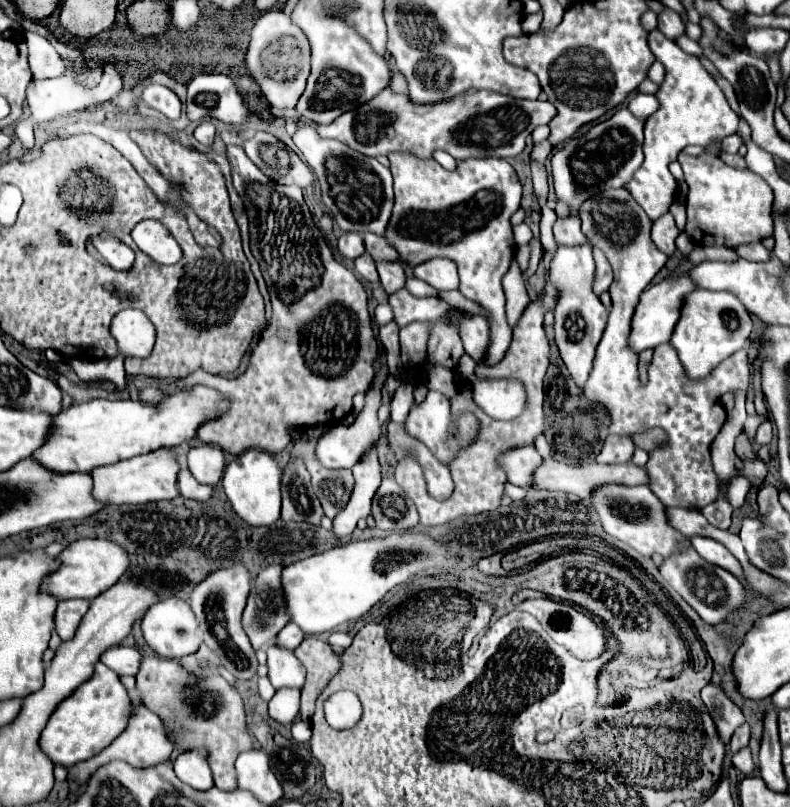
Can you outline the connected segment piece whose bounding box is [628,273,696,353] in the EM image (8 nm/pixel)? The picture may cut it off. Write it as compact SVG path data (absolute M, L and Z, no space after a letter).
M682 273L676 281L672 279L664 279L658 285L652 285L650 289L644 289L640 295L640 301L636 305L636 311L632 315L632 329L628 335L628 343L630 349L640 353L644 349L656 349L658 345L666 343L674 331L674 325L680 317L680 307L682 307L682 299L686 293L694 291L696 287L690 283L690 279Z

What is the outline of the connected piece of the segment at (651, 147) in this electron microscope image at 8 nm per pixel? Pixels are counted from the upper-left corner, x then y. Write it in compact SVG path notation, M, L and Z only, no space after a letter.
M658 29L648 33L648 47L654 57L664 65L666 77L654 93L660 107L644 123L644 163L634 173L626 189L648 213L650 219L664 215L676 197L676 179L668 171L668 163L676 161L678 153L686 145L706 147L712 141L722 141L722 137L736 133L738 115L730 109L724 93L712 79L712 75L700 65L698 57L686 55L672 39L666 39Z

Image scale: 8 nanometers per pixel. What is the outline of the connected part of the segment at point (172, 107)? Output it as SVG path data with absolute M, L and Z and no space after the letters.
M148 85L142 91L142 101L148 107L164 113L168 119L178 119L180 117L180 99L176 97L174 91L170 91L164 85Z

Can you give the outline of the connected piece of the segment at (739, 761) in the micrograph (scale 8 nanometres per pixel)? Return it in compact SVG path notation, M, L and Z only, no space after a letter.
M744 747L744 749L740 749L736 755L734 755L734 759L732 759L732 763L734 763L734 767L738 767L742 773L752 773L752 769L754 769L754 763L752 763L752 757L750 757L750 749L748 747Z

